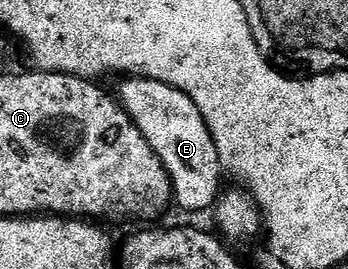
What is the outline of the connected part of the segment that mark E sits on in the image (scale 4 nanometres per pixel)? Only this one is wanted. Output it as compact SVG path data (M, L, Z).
M134 76L121 79L119 83L120 105L124 107L126 114L134 122L134 126L138 126L142 138L150 142L154 154L158 154L162 166L168 171L168 176L172 180L175 207L185 208L188 212L204 212L207 208L209 211L220 198L222 169L218 158L218 146L214 146L214 138L210 130L202 114L198 114L198 106L194 106L194 102L190 102L190 98L182 94L182 90L174 90L174 86L166 86L166 82L154 82L141 76Z

